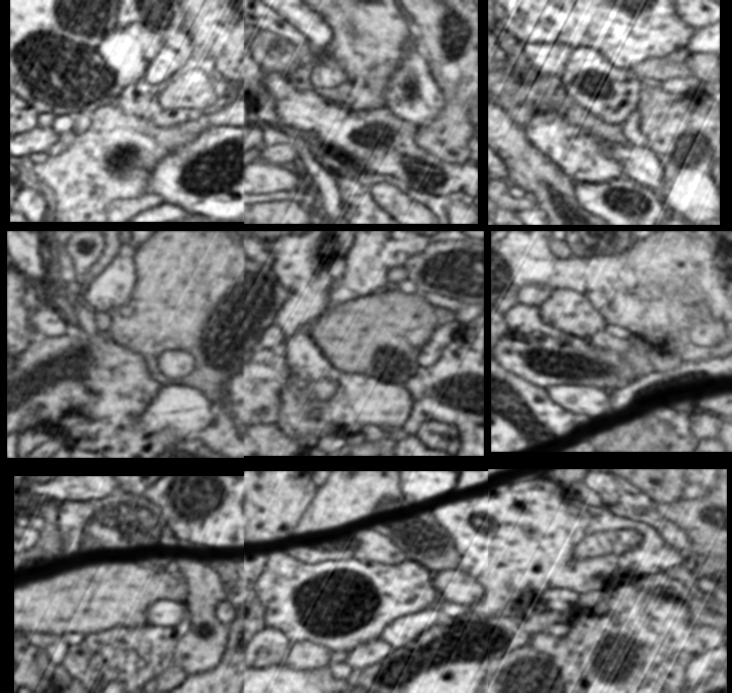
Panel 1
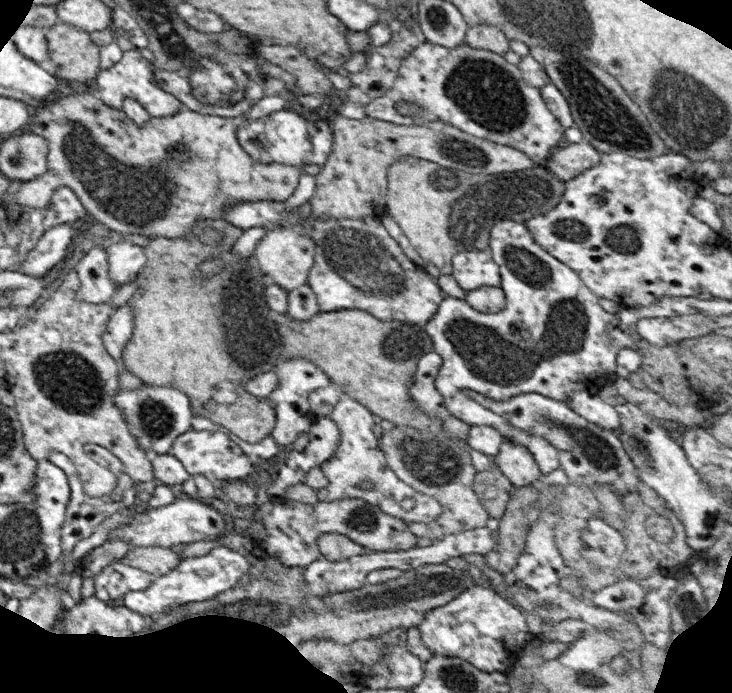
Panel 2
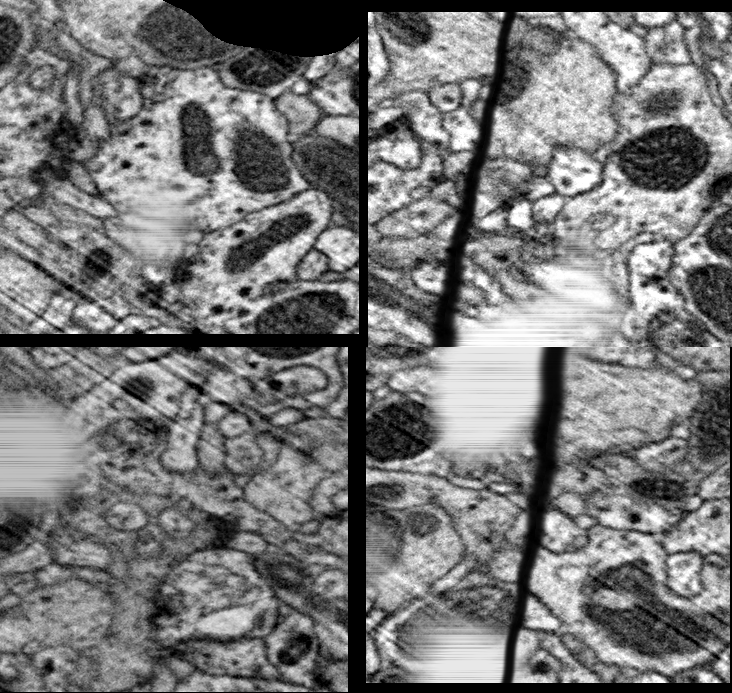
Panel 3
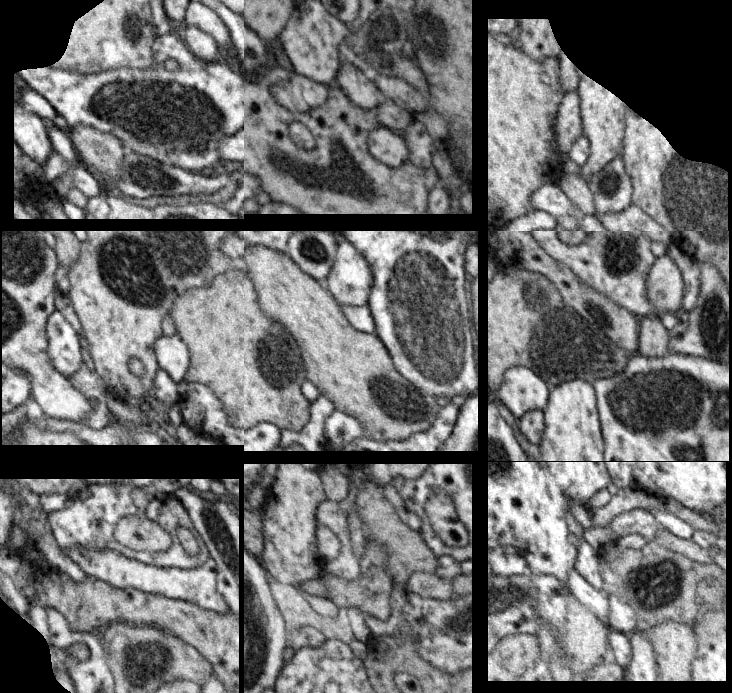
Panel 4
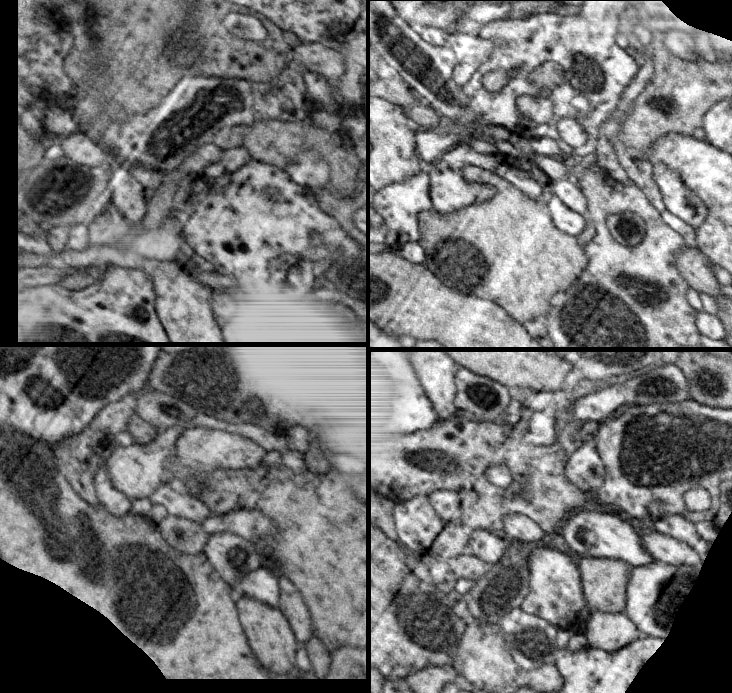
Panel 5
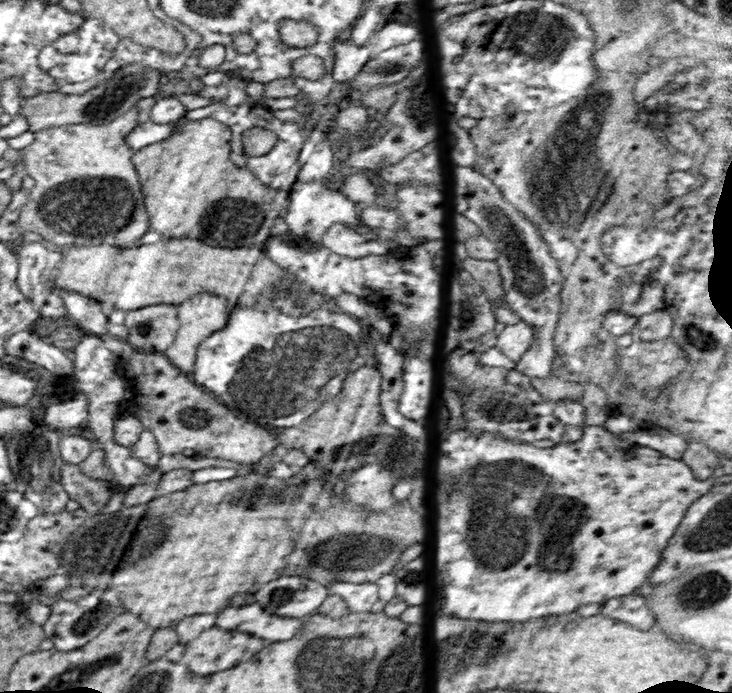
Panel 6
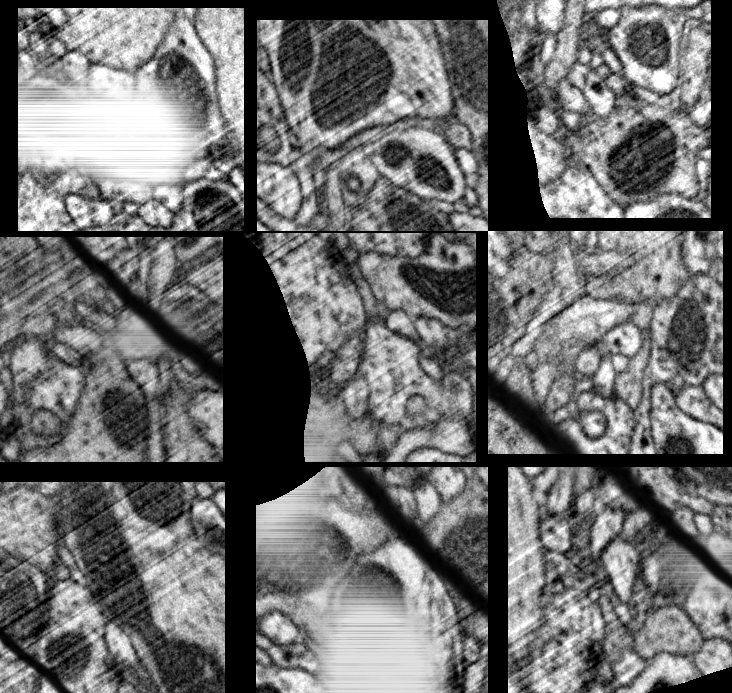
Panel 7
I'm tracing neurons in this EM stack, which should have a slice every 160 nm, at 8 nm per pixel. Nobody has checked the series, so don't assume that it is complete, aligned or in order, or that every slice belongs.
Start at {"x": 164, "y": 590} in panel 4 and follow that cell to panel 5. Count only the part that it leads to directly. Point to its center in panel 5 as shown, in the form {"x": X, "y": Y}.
{"x": 472, "y": 52}

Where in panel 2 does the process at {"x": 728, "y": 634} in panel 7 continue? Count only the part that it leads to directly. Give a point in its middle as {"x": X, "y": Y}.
{"x": 132, "y": 76}

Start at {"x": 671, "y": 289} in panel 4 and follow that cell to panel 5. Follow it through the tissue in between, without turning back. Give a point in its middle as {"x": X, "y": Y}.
{"x": 137, "y": 471}

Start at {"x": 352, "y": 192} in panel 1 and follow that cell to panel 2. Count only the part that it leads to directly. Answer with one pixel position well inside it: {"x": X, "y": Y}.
{"x": 357, "y": 457}

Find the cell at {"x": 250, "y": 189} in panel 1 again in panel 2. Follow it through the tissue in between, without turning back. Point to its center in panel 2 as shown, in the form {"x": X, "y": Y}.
{"x": 215, "y": 454}

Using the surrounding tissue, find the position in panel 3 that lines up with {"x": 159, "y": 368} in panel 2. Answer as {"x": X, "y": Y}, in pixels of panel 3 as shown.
{"x": 590, "y": 117}

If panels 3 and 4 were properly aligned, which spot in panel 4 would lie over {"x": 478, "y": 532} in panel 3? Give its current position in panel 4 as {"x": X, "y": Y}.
{"x": 495, "y": 254}

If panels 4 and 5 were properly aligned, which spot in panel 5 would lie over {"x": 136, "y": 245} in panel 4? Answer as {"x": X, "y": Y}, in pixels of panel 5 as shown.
{"x": 650, "y": 317}

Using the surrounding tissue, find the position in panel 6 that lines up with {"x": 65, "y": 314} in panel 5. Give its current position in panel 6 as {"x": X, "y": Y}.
{"x": 534, "y": 472}

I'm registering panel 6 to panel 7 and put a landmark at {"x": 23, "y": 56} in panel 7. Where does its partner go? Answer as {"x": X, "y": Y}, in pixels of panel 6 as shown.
{"x": 190, "y": 61}

